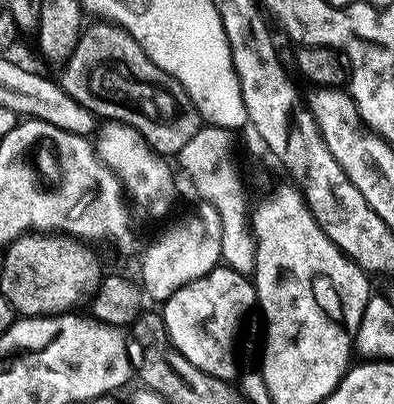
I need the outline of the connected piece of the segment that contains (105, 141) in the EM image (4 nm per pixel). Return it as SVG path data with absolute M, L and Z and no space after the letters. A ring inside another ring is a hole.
M106 121L96 135L95 149L97 155L101 157L101 161L116 171L126 193L128 195L130 193L151 217L161 218L172 208L173 201L177 198L177 182L173 179L173 170L165 163L168 161L162 155L153 153L153 149L143 140L143 136L139 136L139 132L135 132L135 128L122 122Z

